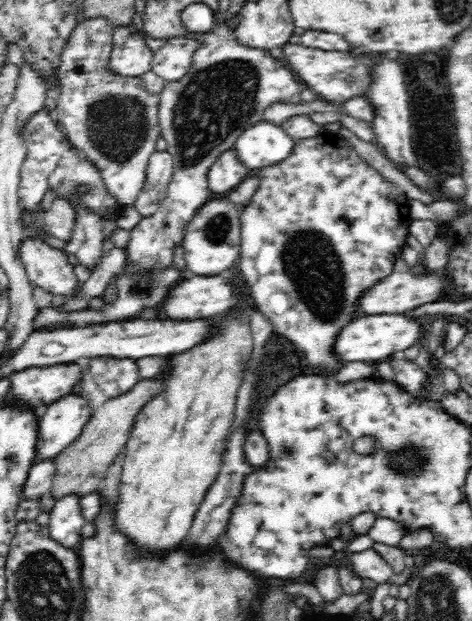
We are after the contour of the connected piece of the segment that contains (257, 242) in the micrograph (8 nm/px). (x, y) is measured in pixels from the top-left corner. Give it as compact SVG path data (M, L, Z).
M319 131L314 137L308 139L297 140L294 151L290 157L265 168L260 168L258 173L261 184L256 190L254 197L250 199L250 203L245 206L241 219L241 248L240 248L240 271L248 289L250 289L250 297L254 299L256 309L261 311L270 319L270 323L274 325L274 333L287 338L303 355L306 355L308 363L312 367L320 367L320 369L330 369L330 371L338 371L342 369L348 361L342 359L335 352L336 341L340 337L340 329L346 327L356 317L356 311L359 311L359 299L380 283L385 277L392 275L394 271L395 261L398 261L401 249L406 245L406 239L409 236L409 226L412 217L409 211L409 199L399 190L396 185L382 177L378 172L375 164L368 162L354 148L344 140L336 132Z

